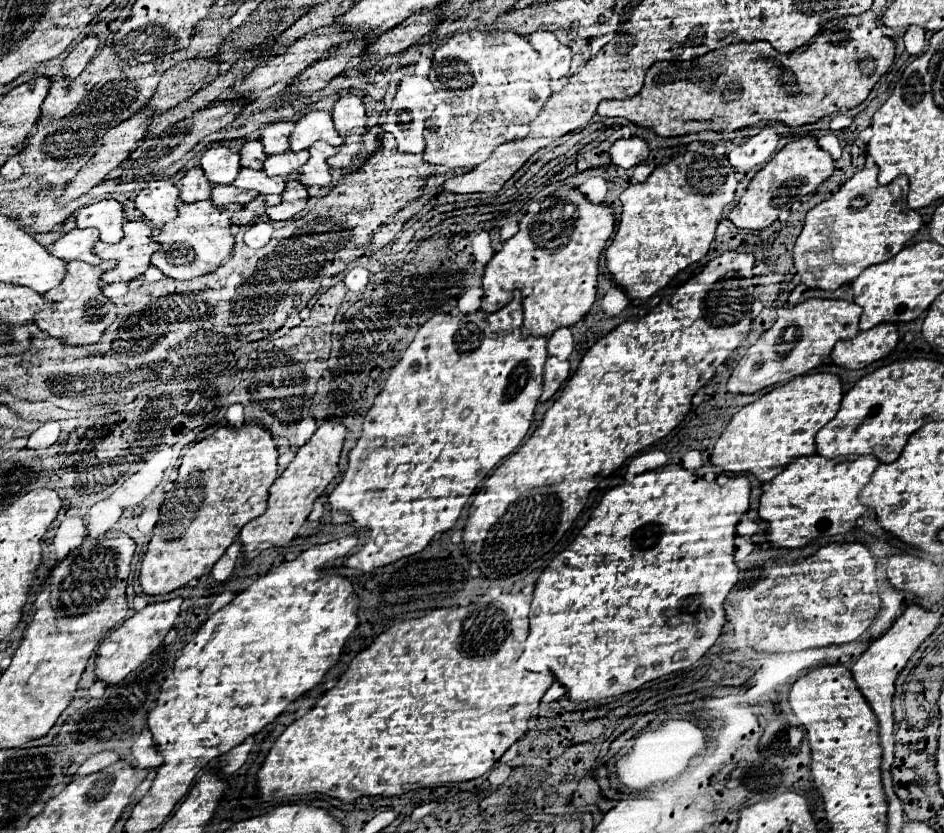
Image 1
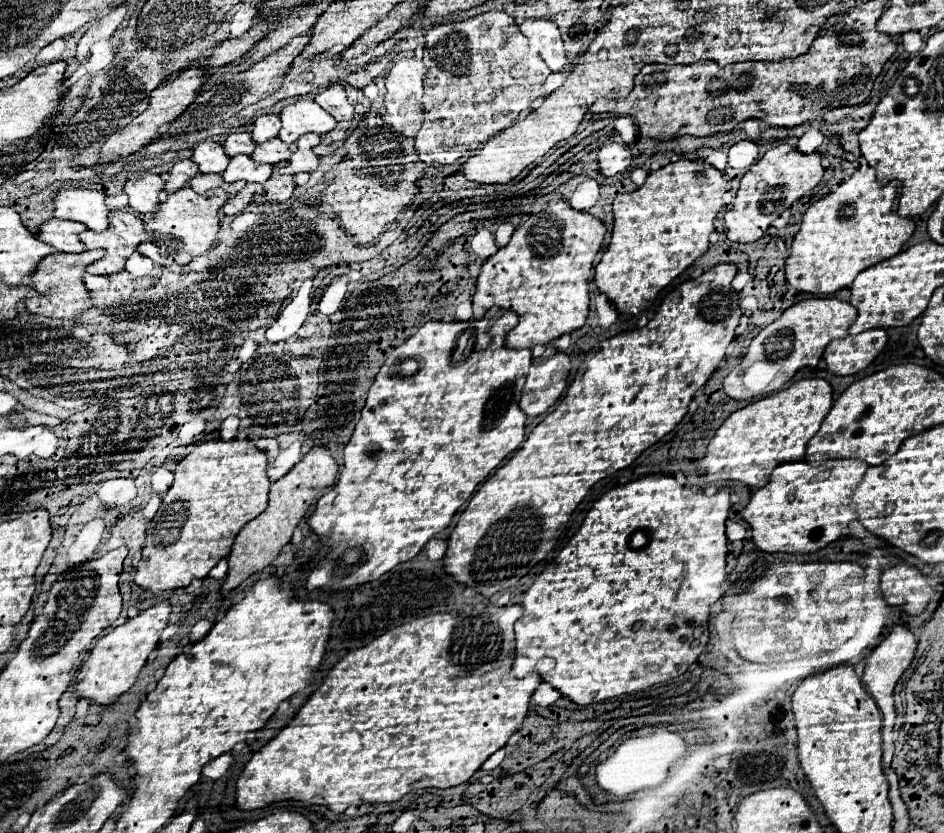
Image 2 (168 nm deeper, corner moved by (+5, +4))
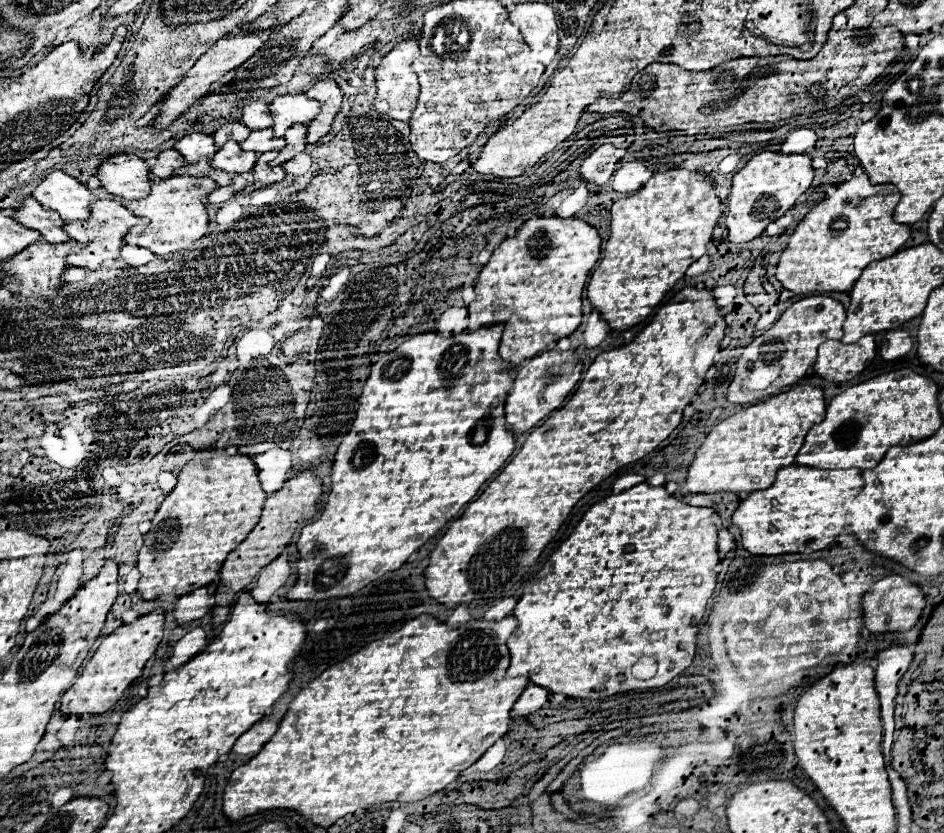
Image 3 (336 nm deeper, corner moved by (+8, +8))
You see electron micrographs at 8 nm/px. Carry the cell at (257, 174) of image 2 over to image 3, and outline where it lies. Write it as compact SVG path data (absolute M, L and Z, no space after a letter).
M228 140L222 148L216 150L216 156L208 160L212 168L230 172L230 174L240 174L240 172L250 172L256 164L258 154L256 152L244 152L236 140Z

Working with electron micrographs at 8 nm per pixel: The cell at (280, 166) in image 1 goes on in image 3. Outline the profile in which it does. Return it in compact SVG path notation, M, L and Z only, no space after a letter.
M264 128L264 130L256 130L256 132L250 132L250 136L240 142L240 146L244 150L252 150L252 152L268 152L268 150L282 150L284 148L284 138L276 138L272 128Z

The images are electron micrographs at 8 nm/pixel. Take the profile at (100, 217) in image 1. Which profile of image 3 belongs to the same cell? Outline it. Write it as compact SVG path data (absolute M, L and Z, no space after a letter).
M62 170L50 172L32 192L32 196L46 208L60 214L62 220L84 220L90 214L90 202L96 196L76 178Z

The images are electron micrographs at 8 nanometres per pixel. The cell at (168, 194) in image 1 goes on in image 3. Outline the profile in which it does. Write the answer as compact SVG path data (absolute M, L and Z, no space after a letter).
M116 154L106 158L98 166L96 178L106 192L126 200L140 200L150 192L150 168L134 154Z

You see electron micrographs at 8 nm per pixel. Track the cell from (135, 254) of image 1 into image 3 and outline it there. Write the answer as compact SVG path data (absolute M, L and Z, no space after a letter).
M96 200L96 202L92 202L90 204L90 216L86 220L64 222L64 230L70 238L74 238L78 242L91 242L88 244L88 248L68 254L68 266L96 270L100 266L111 265L120 253L120 244L124 240L124 234L136 224L138 224L138 218L126 206L122 206L118 200Z

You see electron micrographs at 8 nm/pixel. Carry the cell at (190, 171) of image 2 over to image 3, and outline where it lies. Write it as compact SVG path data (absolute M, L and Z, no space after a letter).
M162 150L156 158L154 158L154 164L150 166L150 172L154 178L168 178L174 174L176 168L180 168L184 164L184 158L180 156L180 152L176 150Z

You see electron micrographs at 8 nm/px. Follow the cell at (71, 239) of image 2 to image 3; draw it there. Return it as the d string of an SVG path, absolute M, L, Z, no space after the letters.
M32 196L26 198L20 208L8 210L8 214L12 218L16 218L20 224L24 224L26 228L38 230L42 234L42 238L52 244L68 240L68 234L62 228L62 224L64 224L62 218L52 210L44 210Z

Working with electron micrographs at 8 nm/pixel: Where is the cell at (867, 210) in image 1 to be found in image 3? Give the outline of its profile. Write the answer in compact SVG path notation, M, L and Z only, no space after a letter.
M864 172L838 184L836 192L816 204L790 236L776 268L780 284L796 296L814 292L850 292L870 262L896 254L910 238L910 226L892 220L898 198L896 186L870 184Z

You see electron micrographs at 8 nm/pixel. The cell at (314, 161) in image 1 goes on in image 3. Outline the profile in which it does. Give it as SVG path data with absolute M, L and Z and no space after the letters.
M294 124L294 126L288 128L288 132L284 134L284 140L286 140L286 148L282 148L282 150L278 152L278 158L270 162L272 166L280 166L280 164L284 164L286 160L290 160L294 154L304 152L304 146L306 146L306 126Z

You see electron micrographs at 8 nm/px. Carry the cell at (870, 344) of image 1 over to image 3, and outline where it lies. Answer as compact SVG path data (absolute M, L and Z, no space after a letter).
M864 336L854 344L842 344L840 340L826 340L818 348L818 360L814 370L828 382L848 382L856 378L876 356L874 336Z

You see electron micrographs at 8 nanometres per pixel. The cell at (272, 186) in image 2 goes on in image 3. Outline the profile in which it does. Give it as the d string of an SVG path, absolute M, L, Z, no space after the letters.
M266 152L266 154L260 154L260 158L256 160L256 170L252 170L254 174L254 188L264 188L268 184L274 184L274 182L280 182L284 180L284 168L282 166L270 166L268 162L274 160L278 154L276 152Z

